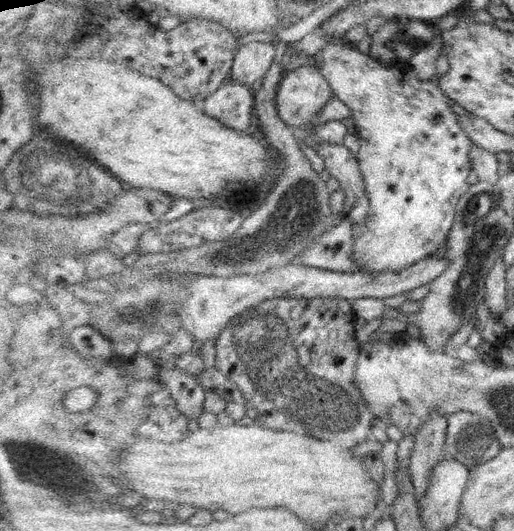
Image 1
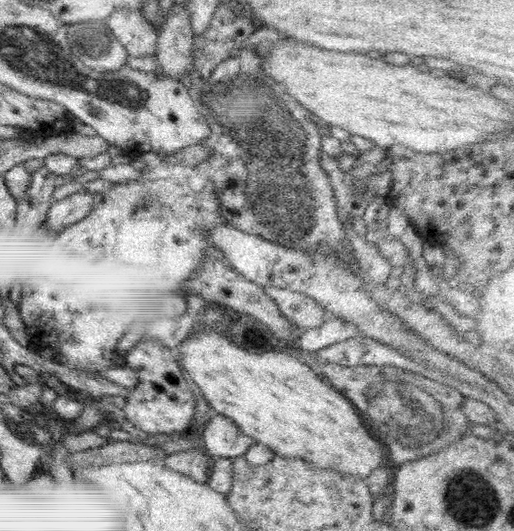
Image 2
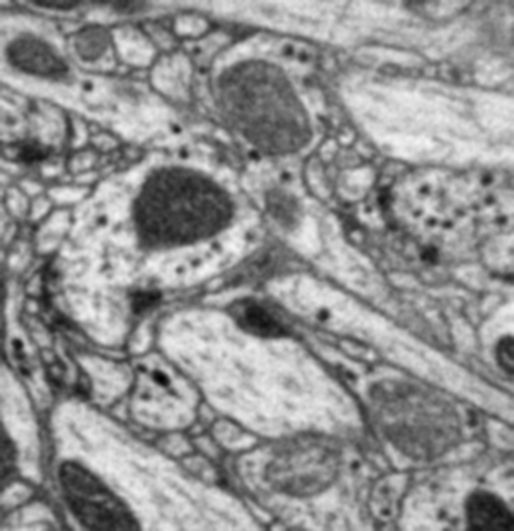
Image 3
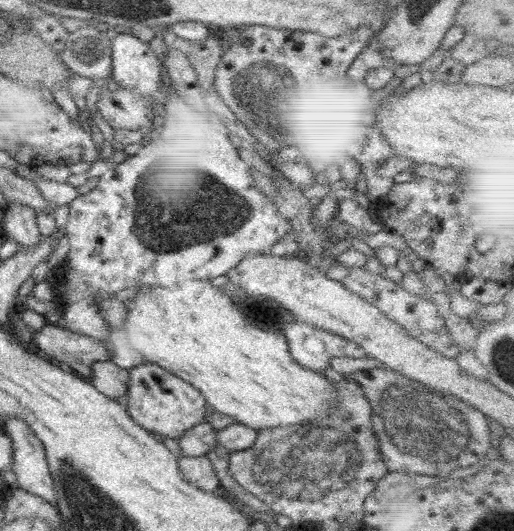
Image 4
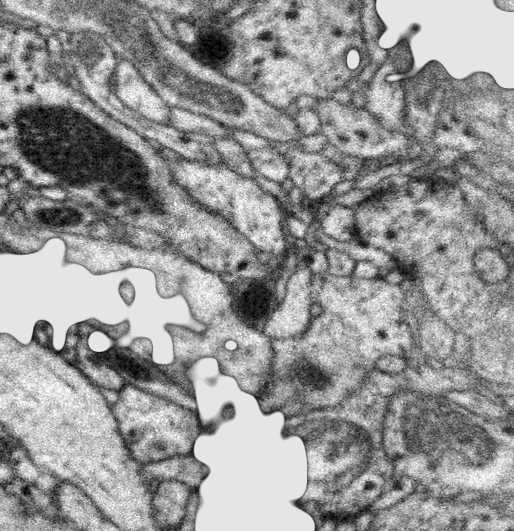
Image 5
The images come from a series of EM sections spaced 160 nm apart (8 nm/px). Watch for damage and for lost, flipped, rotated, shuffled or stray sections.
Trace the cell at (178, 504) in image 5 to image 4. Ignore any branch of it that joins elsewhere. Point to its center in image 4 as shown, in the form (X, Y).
(198, 471)

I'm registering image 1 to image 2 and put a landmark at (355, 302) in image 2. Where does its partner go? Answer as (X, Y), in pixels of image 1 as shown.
(153, 274)

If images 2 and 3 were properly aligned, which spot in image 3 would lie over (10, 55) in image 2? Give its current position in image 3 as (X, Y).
(12, 58)

